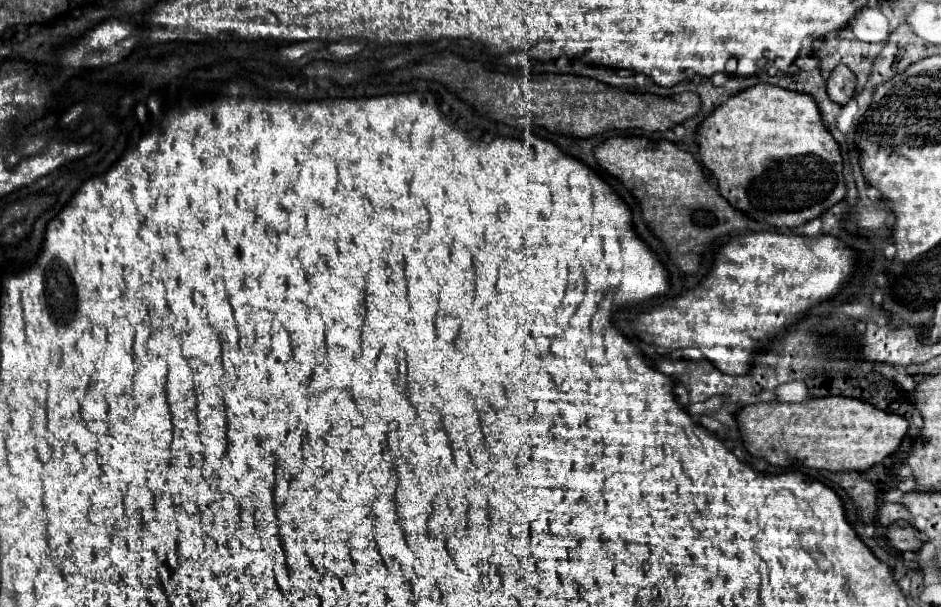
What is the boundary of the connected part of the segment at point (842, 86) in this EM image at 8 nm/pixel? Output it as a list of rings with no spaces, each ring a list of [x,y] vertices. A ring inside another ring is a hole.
[[[836,66],[834,72],[830,74],[830,78],[826,80],[826,88],[828,88],[828,94],[834,102],[846,104],[856,94],[856,76],[850,68]]]

